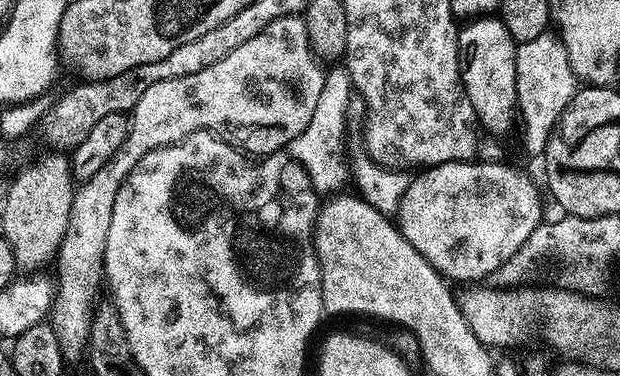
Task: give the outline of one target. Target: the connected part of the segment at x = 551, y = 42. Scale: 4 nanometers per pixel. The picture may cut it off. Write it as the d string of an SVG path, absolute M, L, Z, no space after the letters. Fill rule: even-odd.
M545 32L534 40L519 43L516 48L516 101L522 107L522 118L536 126L551 127L572 103L578 89L570 56L566 56L564 43L555 33Z

